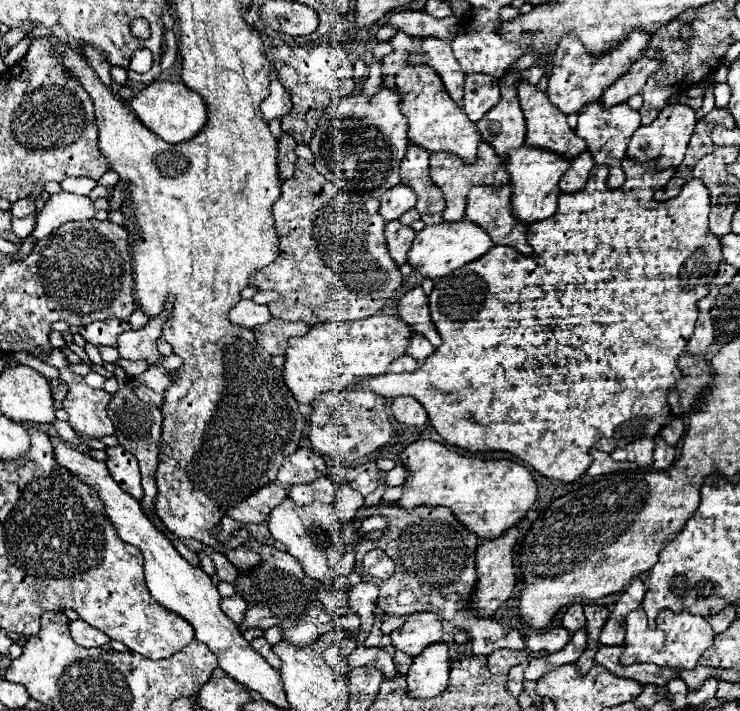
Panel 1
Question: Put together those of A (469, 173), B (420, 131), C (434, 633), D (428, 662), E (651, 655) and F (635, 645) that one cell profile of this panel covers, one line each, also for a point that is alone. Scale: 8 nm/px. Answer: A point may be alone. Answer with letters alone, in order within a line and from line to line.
A
B
C
D
E F

